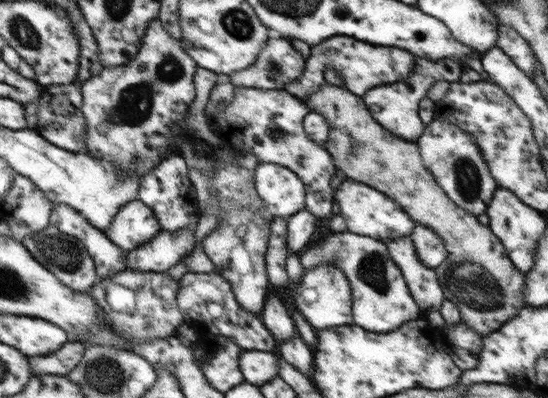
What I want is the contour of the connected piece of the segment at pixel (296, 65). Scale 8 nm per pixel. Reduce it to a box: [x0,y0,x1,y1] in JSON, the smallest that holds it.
[225,35,305,90]

